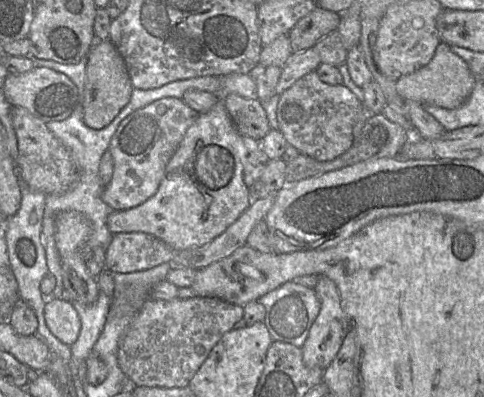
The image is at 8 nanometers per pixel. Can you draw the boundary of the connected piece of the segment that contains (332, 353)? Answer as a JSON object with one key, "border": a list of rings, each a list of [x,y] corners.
{"border":[[[319,275],[318,282],[313,289],[320,301],[320,311],[312,323],[309,334],[301,347],[302,359],[304,365],[309,368],[325,370],[339,351],[343,339],[350,329],[350,322],[342,308],[339,291],[329,277]]]}

